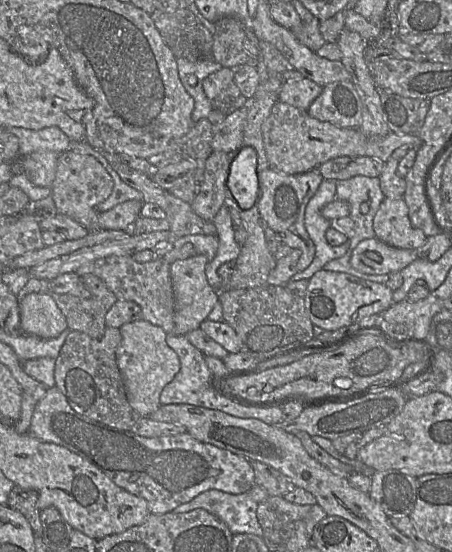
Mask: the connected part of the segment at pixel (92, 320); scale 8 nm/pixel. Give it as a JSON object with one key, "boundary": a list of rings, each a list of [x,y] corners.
{"boundary":[[[93,274],[82,277],[91,296],[80,298],[70,294],[51,293],[72,331],[79,331],[100,339],[106,329],[105,316],[118,300],[103,280]]]}

